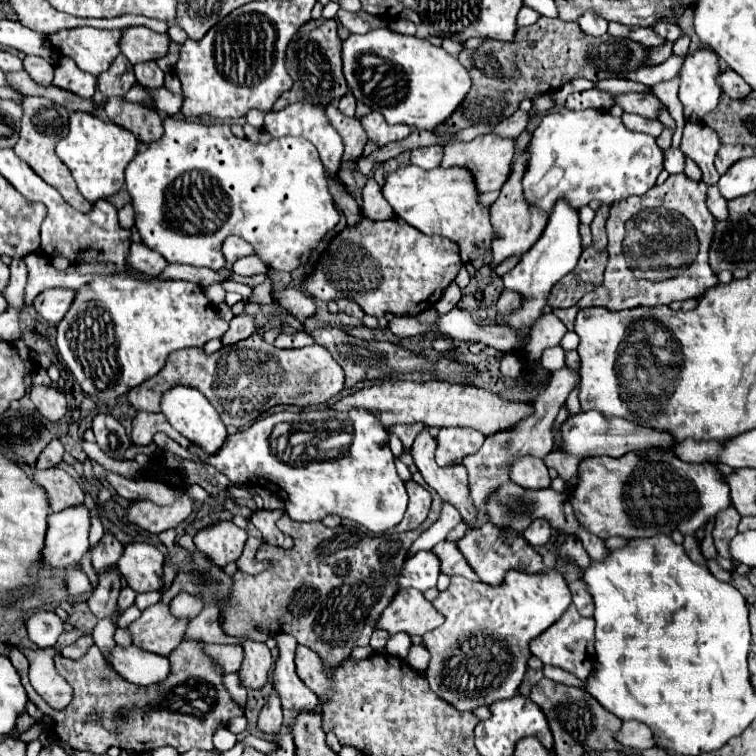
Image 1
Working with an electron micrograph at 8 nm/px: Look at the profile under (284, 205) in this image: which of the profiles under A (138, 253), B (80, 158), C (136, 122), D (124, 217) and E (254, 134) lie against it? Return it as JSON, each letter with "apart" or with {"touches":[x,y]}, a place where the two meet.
{"A":{"touches":[155,251]},"B":{"touches":[126,168]},"C":{"touches":[162,136]},"D":{"touches":[133,215]},"E":{"touches":[258,142]}}

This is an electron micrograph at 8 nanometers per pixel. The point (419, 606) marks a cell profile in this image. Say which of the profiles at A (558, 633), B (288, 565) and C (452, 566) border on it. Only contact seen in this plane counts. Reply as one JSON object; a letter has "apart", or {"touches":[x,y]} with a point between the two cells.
{"A":"apart","B":{"touches":[386,607]},"C":"apart"}

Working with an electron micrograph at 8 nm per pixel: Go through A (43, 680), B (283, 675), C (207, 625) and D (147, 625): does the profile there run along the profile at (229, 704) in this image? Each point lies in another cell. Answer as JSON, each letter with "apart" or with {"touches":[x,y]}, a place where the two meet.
{"A":{"touches":[58,673]},"B":"apart","C":{"touches":[195,639]},"D":{"touches":[177,647]}}

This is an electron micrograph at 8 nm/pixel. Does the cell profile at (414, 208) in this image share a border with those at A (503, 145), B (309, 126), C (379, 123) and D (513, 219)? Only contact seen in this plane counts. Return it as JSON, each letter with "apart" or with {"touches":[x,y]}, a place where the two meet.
{"A":{"touches":[467,170]},"B":"apart","C":"apart","D":{"touches":[493,227]}}

